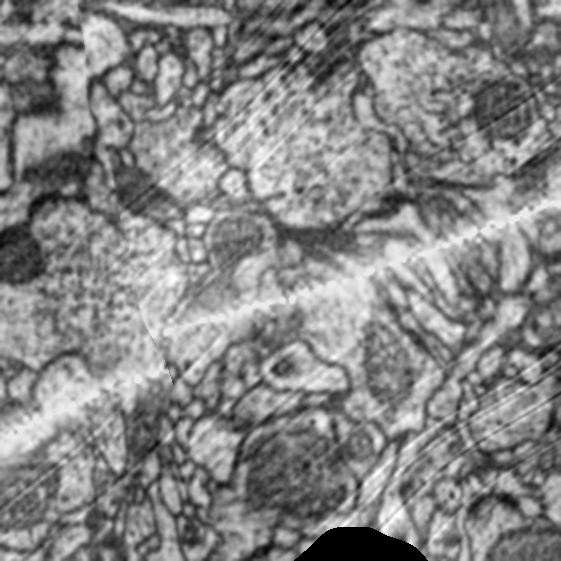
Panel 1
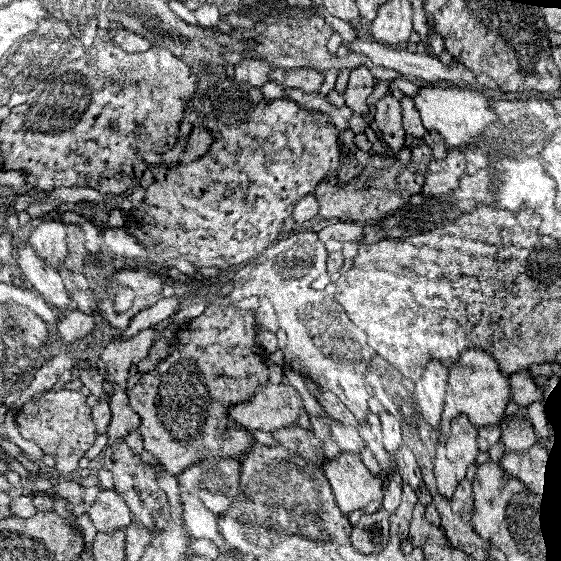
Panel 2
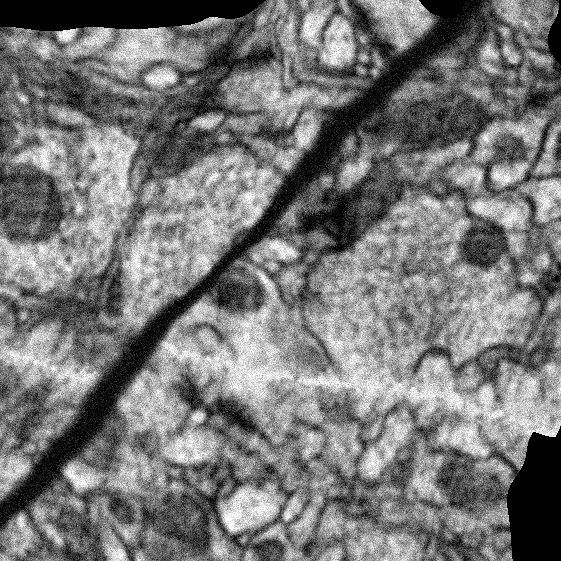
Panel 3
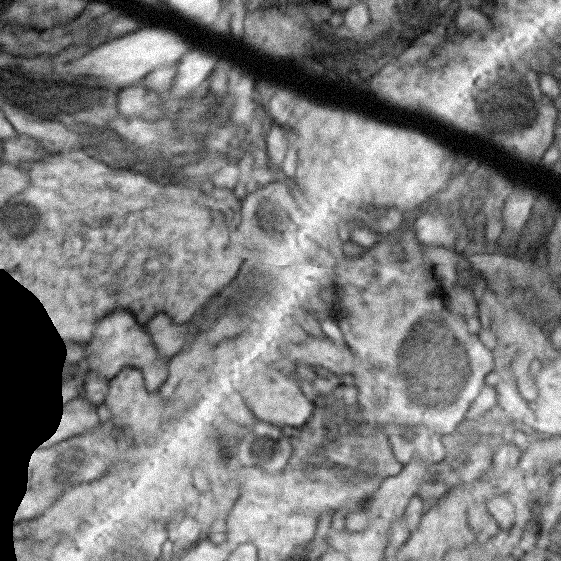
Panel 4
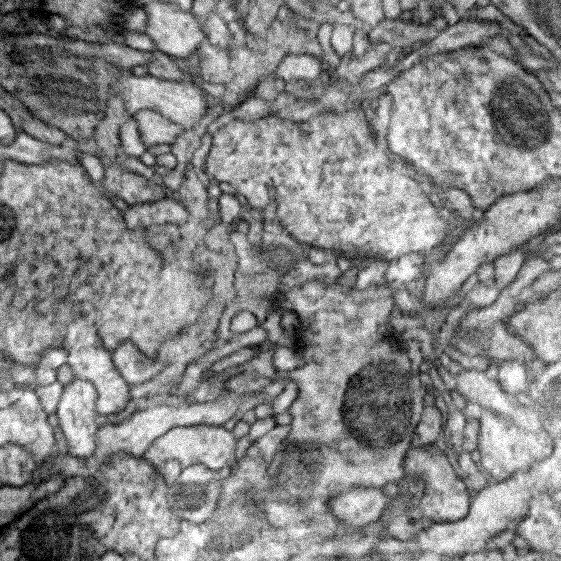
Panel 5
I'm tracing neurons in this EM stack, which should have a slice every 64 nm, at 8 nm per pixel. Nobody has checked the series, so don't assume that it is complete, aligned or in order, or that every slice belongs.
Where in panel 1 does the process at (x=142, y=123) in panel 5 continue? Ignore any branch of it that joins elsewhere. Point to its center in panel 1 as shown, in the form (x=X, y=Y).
(x=171, y=65)

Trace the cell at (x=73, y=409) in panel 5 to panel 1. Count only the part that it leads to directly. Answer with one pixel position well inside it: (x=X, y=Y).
(x=110, y=429)

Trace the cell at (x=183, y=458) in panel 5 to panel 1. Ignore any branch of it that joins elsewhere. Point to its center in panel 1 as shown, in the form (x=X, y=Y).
(x=209, y=441)

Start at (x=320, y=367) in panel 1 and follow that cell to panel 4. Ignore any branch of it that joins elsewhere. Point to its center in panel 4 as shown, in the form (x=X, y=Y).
(x=321, y=353)

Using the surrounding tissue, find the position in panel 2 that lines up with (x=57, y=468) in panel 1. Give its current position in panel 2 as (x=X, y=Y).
(x=506, y=501)

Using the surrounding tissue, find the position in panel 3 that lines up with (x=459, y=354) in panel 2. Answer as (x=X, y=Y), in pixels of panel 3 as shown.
(x=420, y=358)

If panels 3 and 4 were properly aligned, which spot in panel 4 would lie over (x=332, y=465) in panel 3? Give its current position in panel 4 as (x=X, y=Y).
(x=193, y=397)

